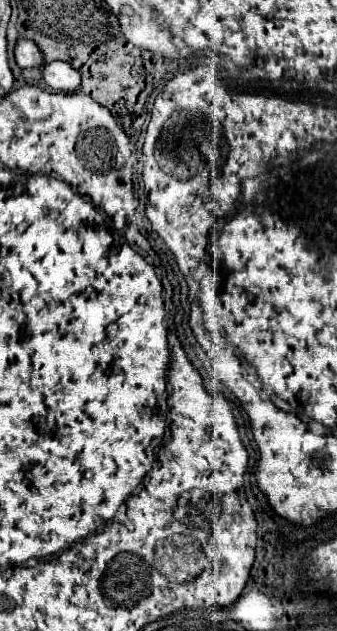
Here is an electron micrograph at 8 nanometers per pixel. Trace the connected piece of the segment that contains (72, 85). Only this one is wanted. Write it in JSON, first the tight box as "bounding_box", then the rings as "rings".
{"bounding_box":[42,61,80,91],"rings":[[[64,61],[46,63],[42,69],[42,79],[54,91],[78,91],[80,89],[80,73]]]}

